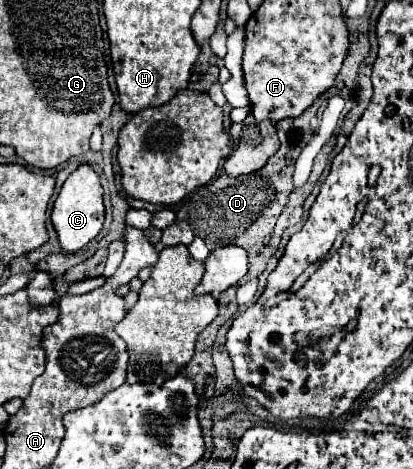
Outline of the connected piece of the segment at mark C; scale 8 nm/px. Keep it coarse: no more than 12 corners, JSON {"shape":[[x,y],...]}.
{"shape":[[79,165],[55,199],[51,221],[75,253],[103,227],[99,177]]}

